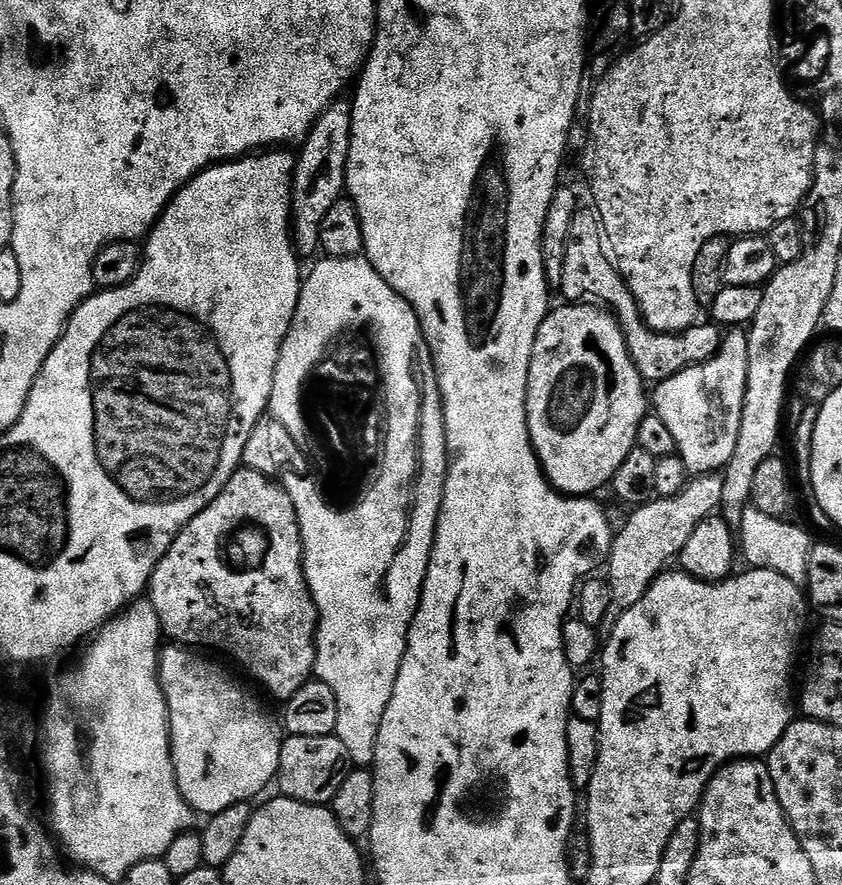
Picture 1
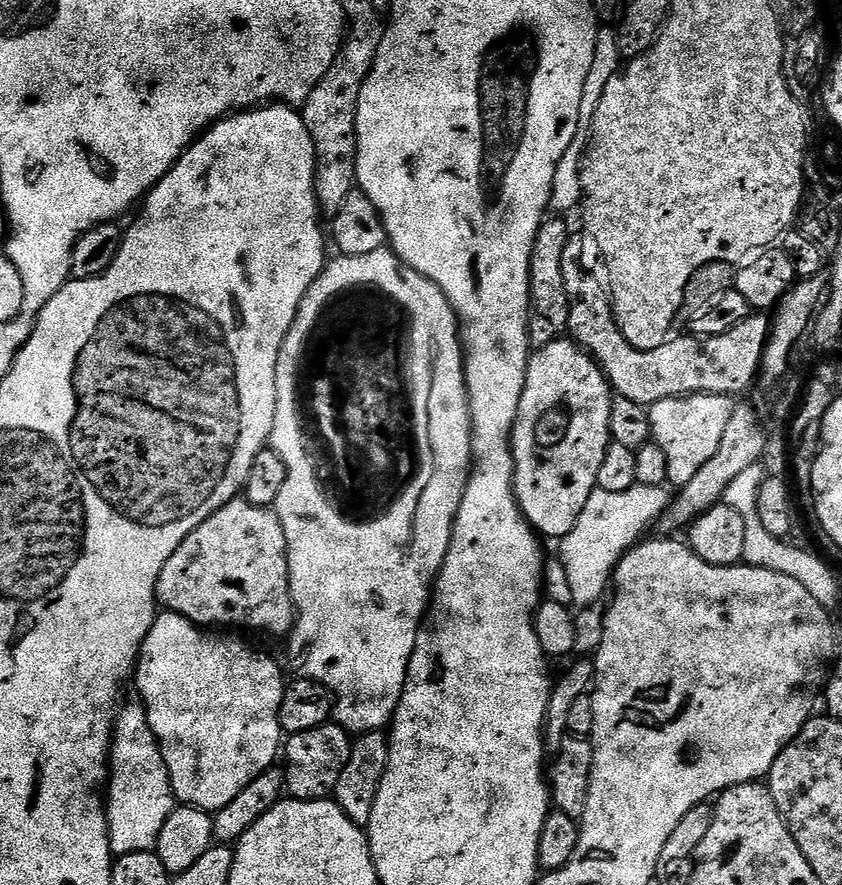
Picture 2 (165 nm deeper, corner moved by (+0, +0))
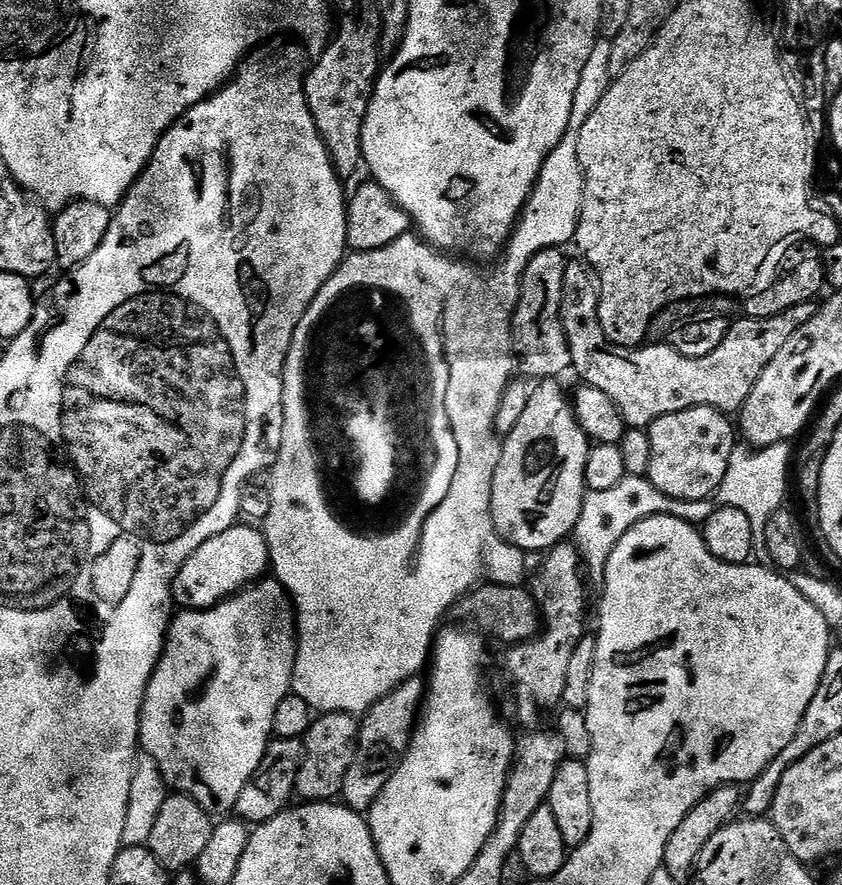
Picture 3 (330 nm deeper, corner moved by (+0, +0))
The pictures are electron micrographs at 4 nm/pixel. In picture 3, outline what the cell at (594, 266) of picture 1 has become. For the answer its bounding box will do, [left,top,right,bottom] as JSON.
[562,258,817,430]

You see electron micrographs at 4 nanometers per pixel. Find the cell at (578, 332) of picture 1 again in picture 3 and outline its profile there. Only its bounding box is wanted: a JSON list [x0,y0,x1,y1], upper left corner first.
[492,380,590,554]

